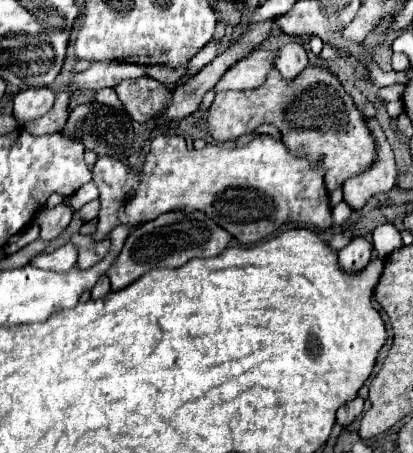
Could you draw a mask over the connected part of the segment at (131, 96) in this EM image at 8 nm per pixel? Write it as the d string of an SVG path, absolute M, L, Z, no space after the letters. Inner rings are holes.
M148 76L124 80L114 90L130 118L140 124L146 124L150 118L158 116L172 102L170 88Z

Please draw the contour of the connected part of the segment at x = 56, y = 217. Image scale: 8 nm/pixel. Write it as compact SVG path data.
M60 204L56 208L44 208L36 216L36 222L40 224L40 238L44 242L58 238L58 234L70 224L70 220L72 220L72 210L64 208L64 204Z

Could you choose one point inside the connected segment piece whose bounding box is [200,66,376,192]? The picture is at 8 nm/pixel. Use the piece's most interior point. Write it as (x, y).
(315, 116)

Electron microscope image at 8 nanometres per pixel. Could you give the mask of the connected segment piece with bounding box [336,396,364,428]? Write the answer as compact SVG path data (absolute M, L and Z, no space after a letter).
M356 396L350 404L346 404L346 406L342 406L342 408L338 410L336 422L338 422L342 428L348 428L348 426L352 426L352 424L358 420L358 416L362 414L362 410L364 410L364 400L362 400L360 396Z

